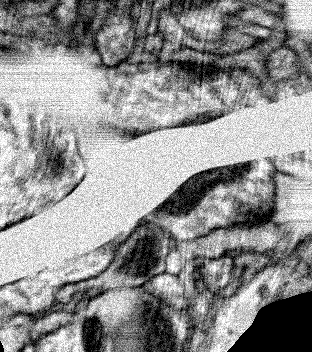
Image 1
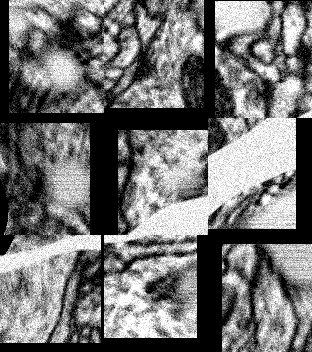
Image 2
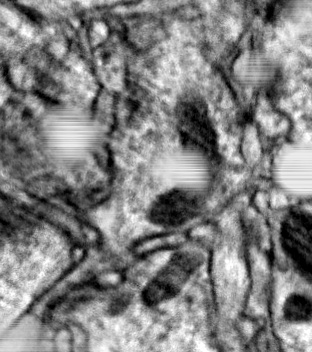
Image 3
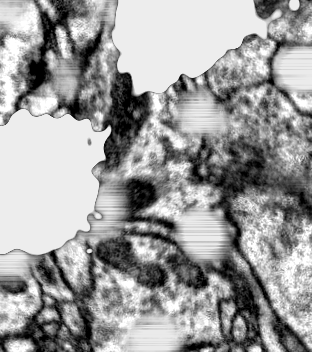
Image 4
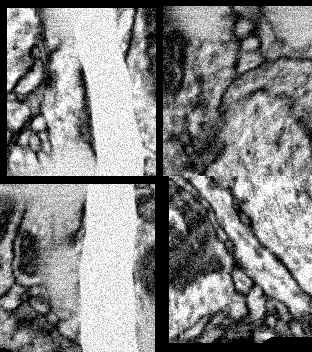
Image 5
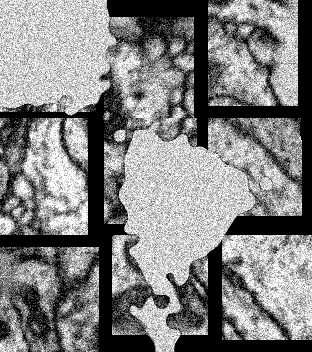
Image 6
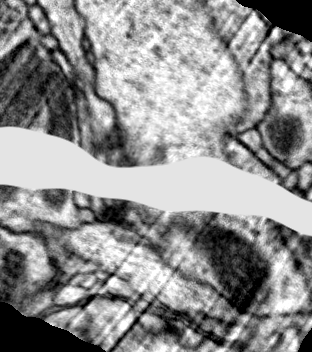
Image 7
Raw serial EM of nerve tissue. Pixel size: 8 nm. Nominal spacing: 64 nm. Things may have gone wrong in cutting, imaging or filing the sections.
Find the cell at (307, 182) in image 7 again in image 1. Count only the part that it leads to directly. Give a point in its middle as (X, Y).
(255, 14)

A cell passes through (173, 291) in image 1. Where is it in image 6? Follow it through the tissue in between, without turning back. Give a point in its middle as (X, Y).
(1, 225)

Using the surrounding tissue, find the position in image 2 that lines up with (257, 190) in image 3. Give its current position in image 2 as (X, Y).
(264, 194)

